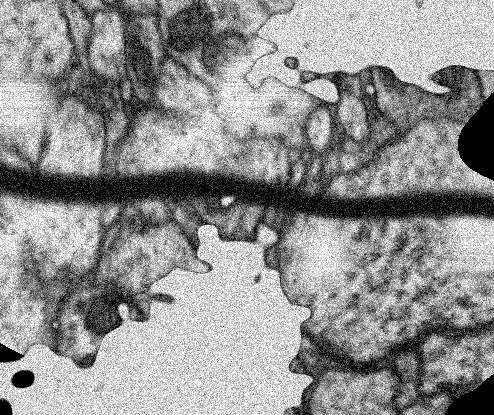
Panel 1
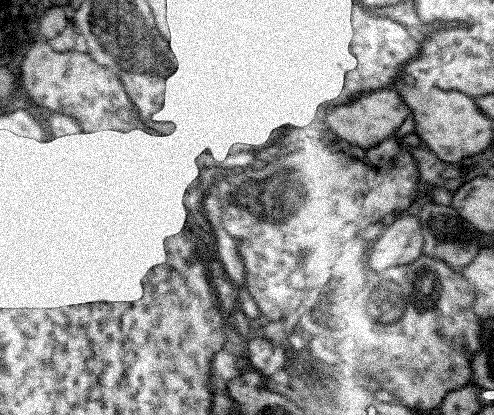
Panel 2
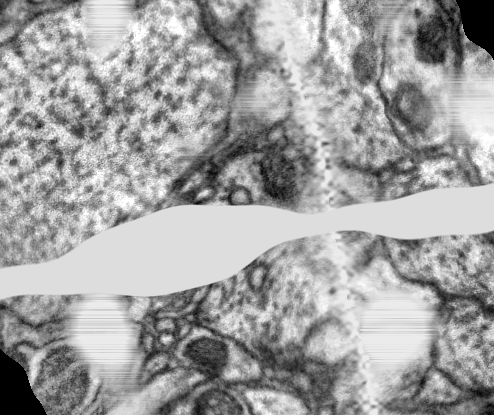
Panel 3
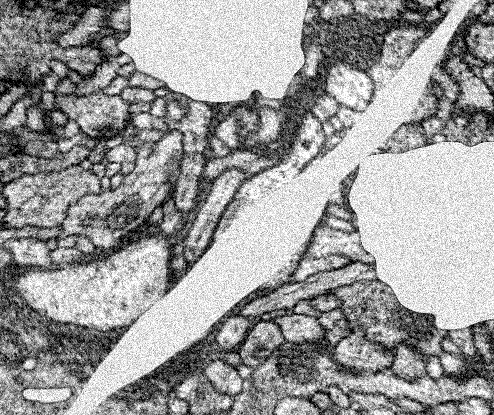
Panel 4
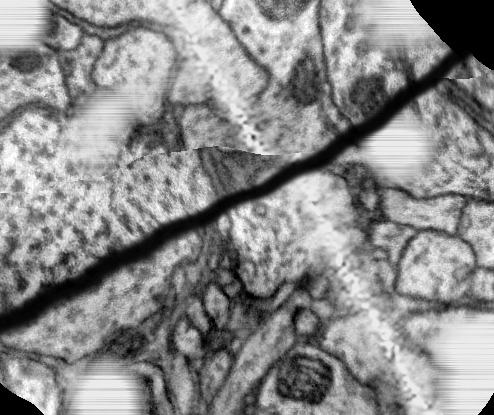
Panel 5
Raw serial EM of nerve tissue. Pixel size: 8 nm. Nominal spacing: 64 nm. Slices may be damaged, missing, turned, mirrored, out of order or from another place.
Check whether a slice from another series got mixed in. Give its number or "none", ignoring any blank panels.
4

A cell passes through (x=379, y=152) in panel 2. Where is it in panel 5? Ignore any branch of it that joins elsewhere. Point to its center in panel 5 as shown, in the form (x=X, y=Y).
(x=390, y=236)

